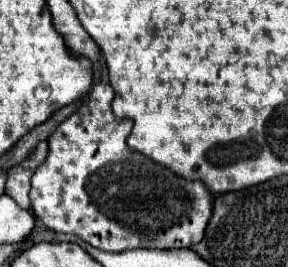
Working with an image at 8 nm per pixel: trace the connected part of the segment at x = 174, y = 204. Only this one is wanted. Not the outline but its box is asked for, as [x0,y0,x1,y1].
[31,83,215,251]

